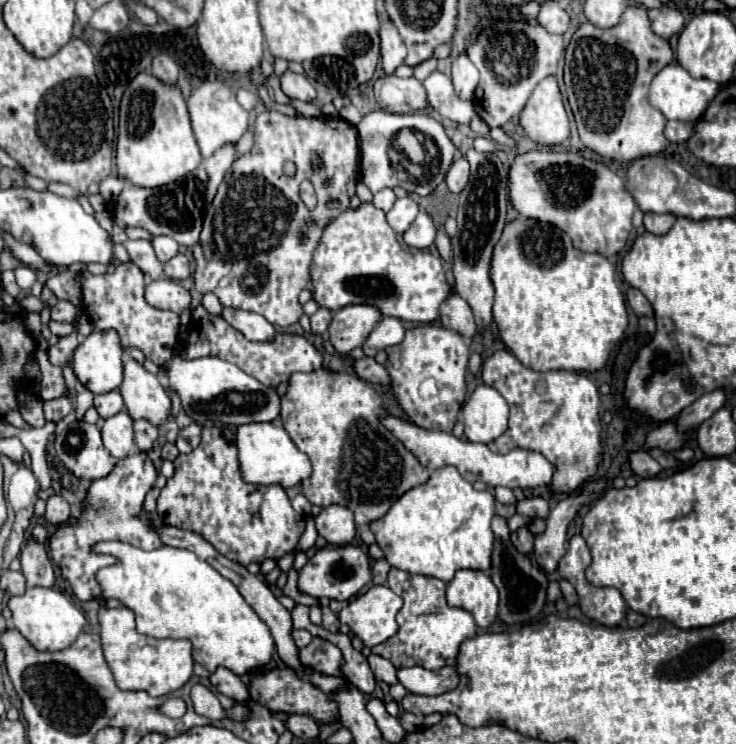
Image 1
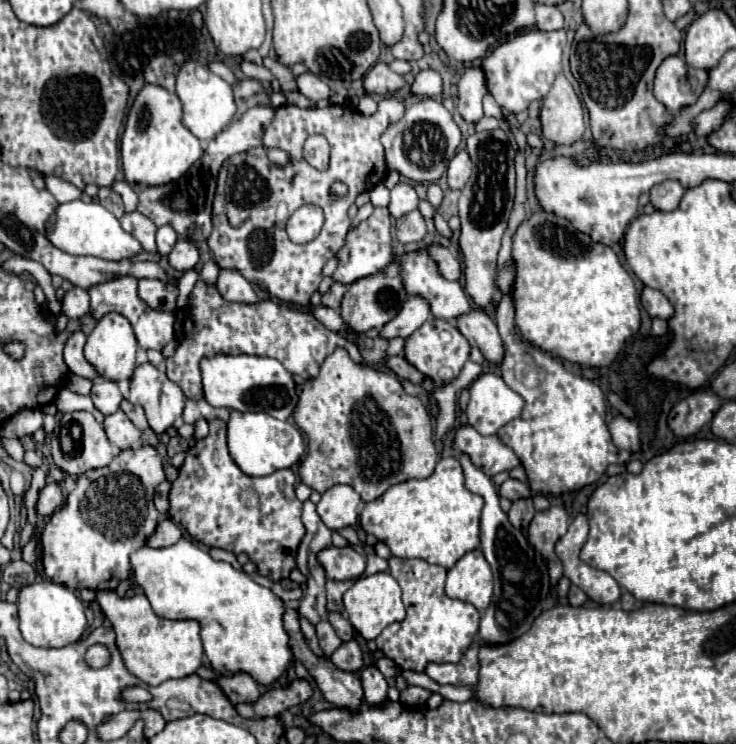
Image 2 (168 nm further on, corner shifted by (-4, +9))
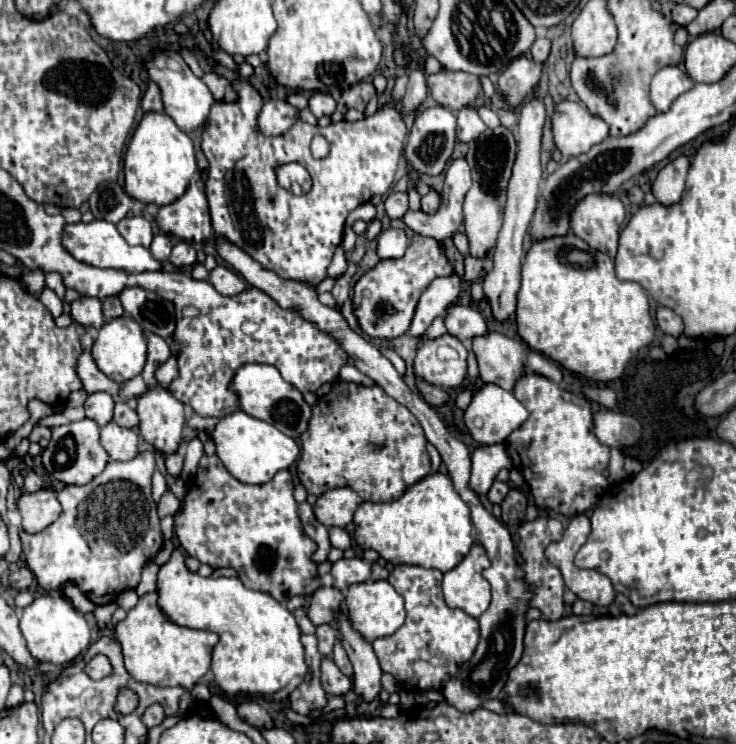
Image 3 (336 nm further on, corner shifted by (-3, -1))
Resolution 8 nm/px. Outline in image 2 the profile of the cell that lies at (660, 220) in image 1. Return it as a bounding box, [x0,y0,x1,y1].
[650,180,684,210]

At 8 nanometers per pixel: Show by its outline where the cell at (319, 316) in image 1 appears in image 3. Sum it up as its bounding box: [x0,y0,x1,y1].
[331,272,351,310]

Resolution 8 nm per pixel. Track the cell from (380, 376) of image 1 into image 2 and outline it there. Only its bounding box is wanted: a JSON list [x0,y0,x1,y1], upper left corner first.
[386,354,424,384]

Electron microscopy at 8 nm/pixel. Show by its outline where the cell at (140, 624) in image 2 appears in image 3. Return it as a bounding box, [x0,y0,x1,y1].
[115,592,219,690]

